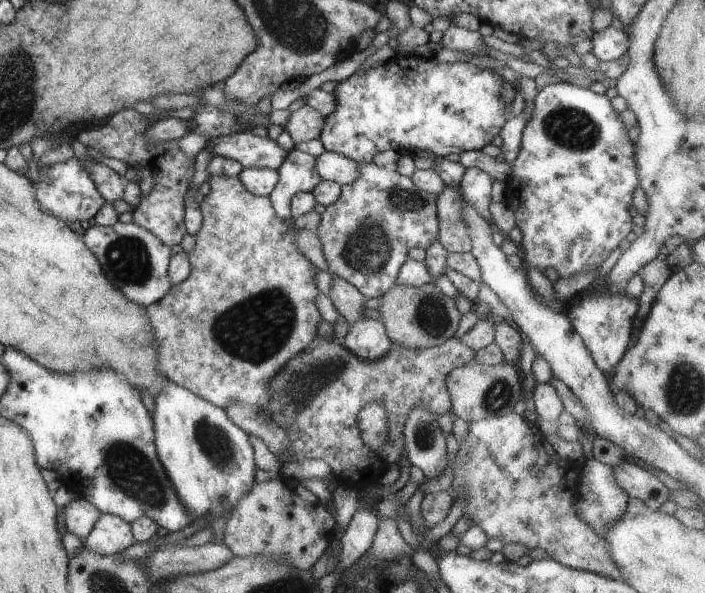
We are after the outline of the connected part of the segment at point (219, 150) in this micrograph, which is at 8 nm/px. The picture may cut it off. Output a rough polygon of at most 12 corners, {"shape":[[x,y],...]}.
{"shape":[[252,130],[210,138],[214,156],[277,171],[288,151]]}

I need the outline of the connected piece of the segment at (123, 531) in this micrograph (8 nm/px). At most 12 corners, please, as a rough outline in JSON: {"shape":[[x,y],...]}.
{"shape":[[103,513],[82,542],[120,555],[136,543],[130,523]]}

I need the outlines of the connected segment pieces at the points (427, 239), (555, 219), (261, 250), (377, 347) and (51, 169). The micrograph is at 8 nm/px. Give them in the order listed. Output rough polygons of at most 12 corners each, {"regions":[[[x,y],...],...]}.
{"regions":[[[373,162],[314,232],[365,297],[439,237],[437,196]],[[555,83],[518,133],[524,262],[599,269],[633,228],[634,141]],[[210,176],[160,378],[225,408],[318,336],[294,218]],[[370,318],[354,323],[346,349],[377,361],[393,346],[385,324]],[[75,158],[31,181],[35,199],[69,226],[105,198]]]}

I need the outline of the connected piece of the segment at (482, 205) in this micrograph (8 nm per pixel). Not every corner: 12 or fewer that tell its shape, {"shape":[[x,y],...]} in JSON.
{"shape":[[467,168],[459,184],[465,202],[491,220],[493,179]]}

